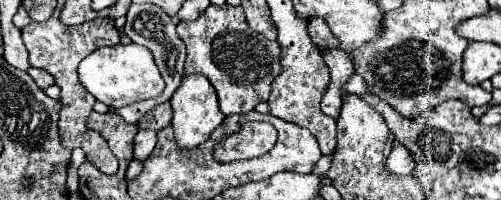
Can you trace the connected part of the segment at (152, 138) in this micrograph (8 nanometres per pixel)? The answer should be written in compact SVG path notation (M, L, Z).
M141 129L135 135L135 159L147 159L151 155L151 151L157 145L157 131L151 129Z

